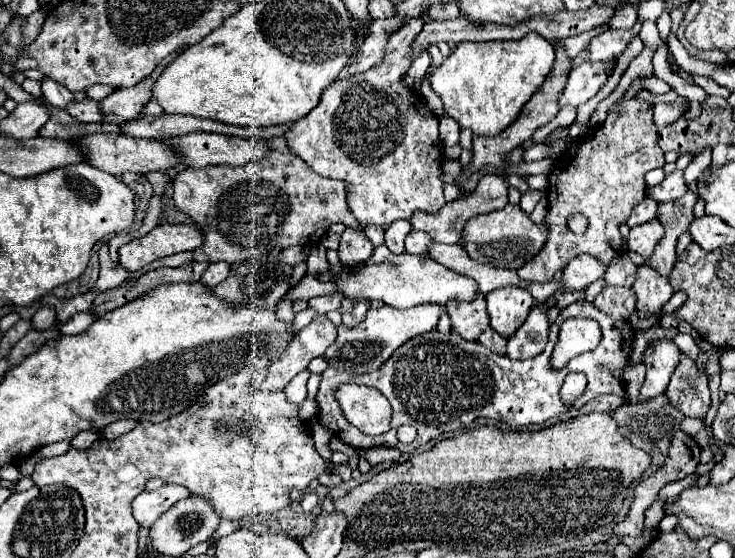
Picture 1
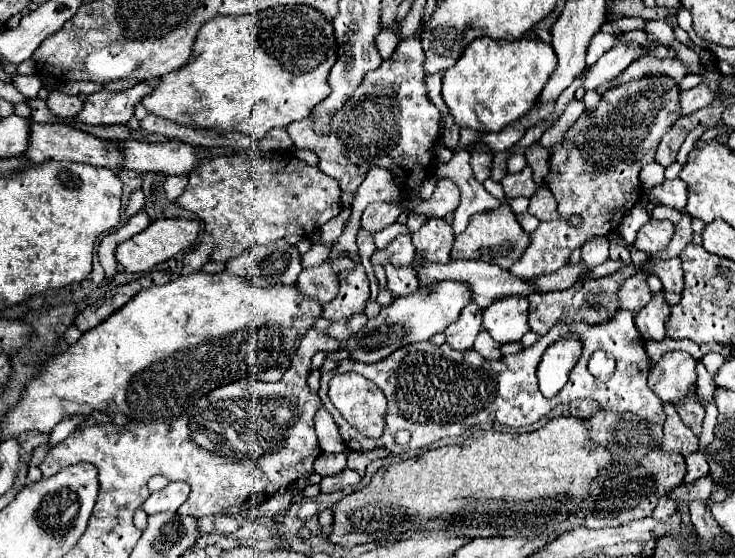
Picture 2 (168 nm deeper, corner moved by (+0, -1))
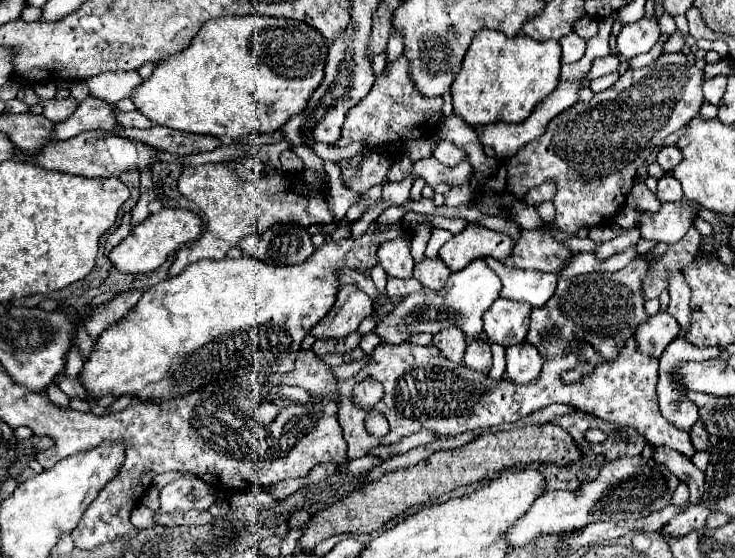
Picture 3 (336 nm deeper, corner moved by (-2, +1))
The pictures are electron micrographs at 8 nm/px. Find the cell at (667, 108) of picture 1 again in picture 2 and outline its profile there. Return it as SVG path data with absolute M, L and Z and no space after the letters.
M719 80L717 82L709 82L709 84L699 84L691 90L681 92L681 102L679 102L679 114L693 114L699 108L705 108L715 96L717 96L717 88L719 88Z

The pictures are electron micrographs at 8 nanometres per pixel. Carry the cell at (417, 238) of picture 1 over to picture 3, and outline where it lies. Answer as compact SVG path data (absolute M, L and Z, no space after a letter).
M401 238L379 246L379 252L377 252L379 264L383 266L383 270L389 278L403 278L403 280L411 278L415 262L409 254L409 248L411 248L411 244L407 244Z

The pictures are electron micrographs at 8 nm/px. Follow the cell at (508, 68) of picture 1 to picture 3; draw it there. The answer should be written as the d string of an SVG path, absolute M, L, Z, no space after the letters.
M479 30L463 58L463 68L451 86L453 114L461 116L473 128L493 122L521 122L533 112L537 102L557 88L559 76L559 42L537 42L525 34L509 38L495 30Z

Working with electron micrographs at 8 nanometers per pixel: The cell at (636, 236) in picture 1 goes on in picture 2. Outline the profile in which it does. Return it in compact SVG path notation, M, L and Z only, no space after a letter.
M649 220L637 232L637 238L635 238L633 246L651 256L651 254L661 252L661 250L667 248L673 232L675 232L675 226L669 220Z

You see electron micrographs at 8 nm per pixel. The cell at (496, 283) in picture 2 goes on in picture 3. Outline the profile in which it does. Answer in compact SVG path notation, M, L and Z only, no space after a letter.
M489 258L489 266L499 276L503 290L501 296L517 302L529 302L533 308L545 306L557 286L557 274L543 274L537 270L517 270L503 262Z

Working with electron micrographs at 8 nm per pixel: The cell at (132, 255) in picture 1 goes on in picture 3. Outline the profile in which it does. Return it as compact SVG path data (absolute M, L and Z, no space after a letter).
M163 208L157 214L147 216L147 220L143 220L139 226L135 226L131 234L109 252L109 260L121 272L131 272L131 274L153 272L169 258L169 254L173 254L187 242L197 240L201 234L201 226L203 226L201 218L191 210Z

